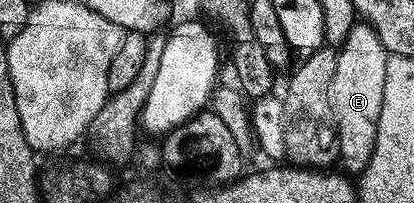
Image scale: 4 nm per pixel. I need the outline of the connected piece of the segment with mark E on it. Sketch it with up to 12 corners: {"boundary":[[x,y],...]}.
{"boundary":[[358,23],[331,82],[341,151],[353,178],[371,166],[389,58]]}

